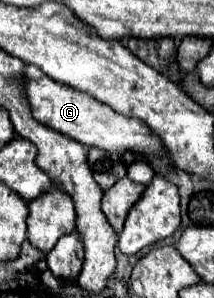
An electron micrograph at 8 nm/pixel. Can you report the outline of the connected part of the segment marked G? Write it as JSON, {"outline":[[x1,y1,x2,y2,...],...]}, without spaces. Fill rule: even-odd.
{"outline":[[26,65,24,67,24,93,30,101,32,115,36,121,42,125,56,129,58,133,90,147,98,147,104,151,112,153,124,153,124,151,138,151,138,153,154,153,154,155,164,155,162,143,158,137,154,137,148,127,132,117,122,117,114,113,110,107,104,103,96,101,88,93,76,91,72,87,66,87,62,83,52,81,46,77,38,67]]}

